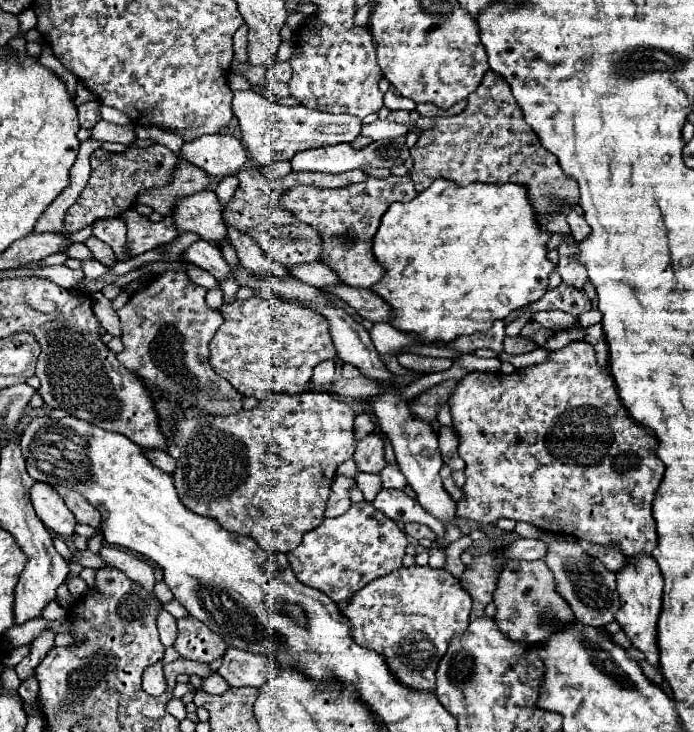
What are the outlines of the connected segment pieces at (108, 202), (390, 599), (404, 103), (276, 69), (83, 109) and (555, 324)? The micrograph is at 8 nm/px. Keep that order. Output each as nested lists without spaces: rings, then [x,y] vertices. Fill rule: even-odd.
[[[151,145],[147,149],[131,147],[123,155],[115,155],[105,149],[95,149],[89,159],[91,159],[89,183],[81,191],[79,199],[69,207],[63,219],[63,227],[69,233],[77,233],[97,219],[119,215],[123,209],[135,205],[135,197],[141,189],[161,187],[169,183],[169,177],[179,161],[179,157],[163,145]]]
[[[429,565],[401,567],[399,571],[377,577],[375,581],[365,585],[343,609],[343,615],[351,619],[351,629],[353,629],[351,635],[359,645],[381,653],[389,663],[389,669],[401,683],[413,689],[427,689],[427,691],[435,691],[435,669],[441,657],[445,655],[451,639],[467,631],[469,613],[471,613],[471,595],[463,589],[463,585],[459,585],[459,579],[455,579],[445,569],[433,569]]]
[[[387,91],[385,93],[385,107],[395,111],[395,109],[407,109],[407,111],[413,111],[415,109],[415,103],[411,99],[405,99],[393,91]]]
[[[283,61],[283,63],[275,63],[271,69],[269,69],[269,77],[275,79],[275,81],[283,81],[287,83],[293,75],[293,69],[291,69],[291,63],[289,61]]]
[[[87,101],[87,103],[81,103],[81,105],[77,107],[81,127],[91,129],[91,127],[101,119],[101,115],[99,115],[99,105],[101,105],[99,101]]]
[[[541,311],[541,313],[533,313],[533,321],[541,323],[547,329],[557,331],[559,327],[567,327],[573,321],[577,321],[577,317],[573,317],[569,313],[563,313],[563,311]]]

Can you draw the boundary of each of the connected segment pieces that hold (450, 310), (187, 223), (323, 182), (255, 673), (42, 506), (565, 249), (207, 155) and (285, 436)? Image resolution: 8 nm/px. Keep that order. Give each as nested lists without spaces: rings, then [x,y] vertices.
[[[439,177],[429,189],[421,191],[413,201],[393,203],[385,211],[379,231],[375,233],[375,239],[373,239],[373,253],[375,253],[377,261],[387,269],[387,273],[385,273],[383,281],[379,281],[373,287],[373,291],[391,305],[393,315],[395,315],[391,325],[395,325],[397,329],[409,331],[409,333],[417,333],[425,341],[439,341],[439,339],[453,341],[459,335],[487,331],[487,329],[491,329],[491,325],[497,319],[505,319],[511,311],[515,311],[527,303],[533,303],[545,295],[547,283],[549,283],[549,273],[555,269],[553,263],[547,259],[549,237],[551,237],[551,233],[547,233],[545,229],[539,229],[539,223],[535,221],[535,209],[531,209],[531,201],[527,201],[527,191],[523,189],[523,185],[517,185],[517,183],[505,183],[505,185],[471,183],[467,187],[461,187],[461,185],[455,185],[455,181],[443,181],[443,177]]]
[[[201,191],[193,197],[185,197],[175,211],[173,217],[175,223],[181,225],[181,233],[193,231],[211,245],[215,243],[215,247],[227,241],[227,229],[221,221],[221,201],[215,191]]]
[[[259,167],[253,169],[243,169],[239,171],[239,189],[223,209],[223,221],[225,225],[243,231],[249,235],[257,245],[263,249],[263,253],[281,263],[281,265],[301,265],[303,261],[321,261],[321,251],[323,251],[323,239],[311,225],[303,225],[301,221],[295,221],[291,213],[281,209],[281,197],[289,187],[295,185],[314,185],[319,188],[339,188],[353,185],[353,183],[363,183],[367,181],[367,173],[355,169],[349,173],[339,173],[339,175],[327,175],[327,173],[289,173],[287,177],[281,179],[267,179],[261,175]]]
[[[229,647],[223,655],[223,665],[217,671],[231,687],[261,689],[273,675],[275,667],[269,657]]]
[[[35,483],[31,487],[31,503],[37,511],[37,517],[45,523],[47,529],[57,535],[73,535],[75,533],[75,517],[59,497],[59,493],[47,483]]]
[[[567,241],[567,243],[559,245],[557,271],[559,271],[565,285],[575,287],[575,289],[583,289],[583,285],[587,281],[587,273],[583,269],[583,265],[575,259],[573,253],[577,253],[577,241]]]
[[[203,135],[181,149],[181,159],[201,167],[209,175],[235,175],[248,158],[243,143],[233,135]]]
[[[301,393],[299,397],[289,397],[289,395],[277,395],[273,401],[267,399],[267,401],[261,401],[255,409],[251,411],[239,411],[235,415],[229,415],[229,417],[217,417],[217,415],[207,415],[207,413],[201,413],[201,411],[187,411],[187,417],[181,417],[177,419],[175,423],[175,439],[171,439],[169,447],[167,447],[167,453],[177,461],[177,469],[173,473],[173,479],[177,483],[177,493],[181,497],[181,501],[195,513],[199,515],[205,515],[205,517],[213,517],[217,519],[225,529],[229,531],[235,531],[239,535],[249,535],[253,537],[267,553],[275,553],[275,551],[283,551],[283,553],[289,553],[293,551],[303,535],[311,529],[315,529],[323,519],[325,519],[325,505],[327,505],[327,499],[331,495],[331,481],[337,473],[337,467],[351,459],[353,453],[355,453],[355,445],[357,445],[357,439],[355,439],[355,429],[353,429],[353,421],[355,421],[355,411],[341,399],[337,399],[335,395],[329,395],[329,393]]]

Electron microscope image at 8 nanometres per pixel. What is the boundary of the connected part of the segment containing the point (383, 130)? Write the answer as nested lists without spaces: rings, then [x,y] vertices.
[[[377,119],[375,123],[369,123],[369,125],[363,125],[361,129],[361,135],[365,137],[371,137],[371,139],[385,139],[385,137],[397,137],[397,135],[405,135],[407,129],[409,129],[411,123],[407,125],[399,125],[399,123],[389,123],[387,119]]]

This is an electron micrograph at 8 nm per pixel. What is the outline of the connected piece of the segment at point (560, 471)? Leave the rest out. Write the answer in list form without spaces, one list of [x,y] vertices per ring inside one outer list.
[[[573,341],[567,347],[549,353],[545,363],[535,365],[535,367],[517,369],[511,375],[505,375],[499,371],[497,373],[473,371],[457,383],[457,389],[453,391],[453,395],[449,399],[449,407],[451,407],[451,415],[453,415],[453,429],[459,439],[457,451],[459,451],[459,457],[463,457],[463,461],[467,463],[467,467],[465,467],[467,481],[463,485],[463,499],[459,499],[459,503],[457,503],[459,517],[473,519],[479,523],[495,523],[499,519],[527,521],[539,529],[545,529],[547,533],[561,533],[561,535],[585,539],[585,541],[591,541],[591,543],[597,543],[603,547],[615,547],[625,555],[627,561],[633,561],[635,555],[639,555],[639,553],[651,553],[655,549],[657,531],[655,531],[655,519],[651,515],[651,503],[655,499],[655,493],[657,493],[663,473],[665,473],[663,461],[659,461],[659,457],[653,451],[653,449],[657,449],[659,441],[653,433],[649,433],[647,427],[641,427],[639,423],[635,423],[631,419],[631,415],[627,413],[627,409],[623,407],[623,403],[619,399],[619,393],[617,393],[617,387],[615,387],[615,381],[613,381],[609,369],[599,367],[595,349],[591,349],[589,343]]]

